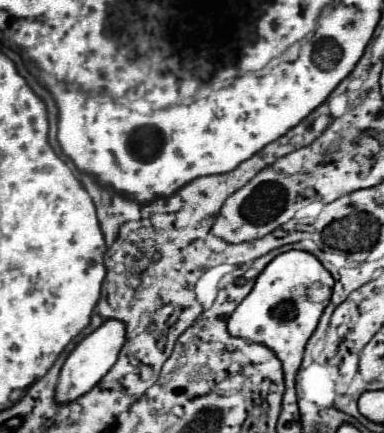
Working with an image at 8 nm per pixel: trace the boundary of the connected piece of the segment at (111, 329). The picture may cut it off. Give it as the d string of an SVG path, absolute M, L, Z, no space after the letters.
M114 319L112 321L106 321L94 333L90 333L88 337L84 337L76 345L76 349L68 355L68 359L64 361L64 365L62 365L62 371L60 371L60 377L58 377L58 385L56 385L56 393L54 393L54 401L56 403L70 403L70 401L86 395L90 389L94 389L98 385L98 381L116 363L124 339L126 339L124 323L114 321Z

